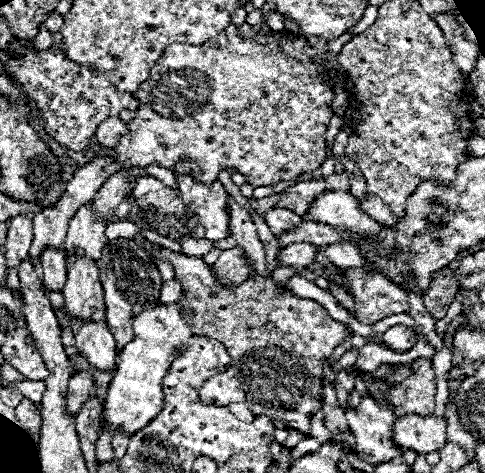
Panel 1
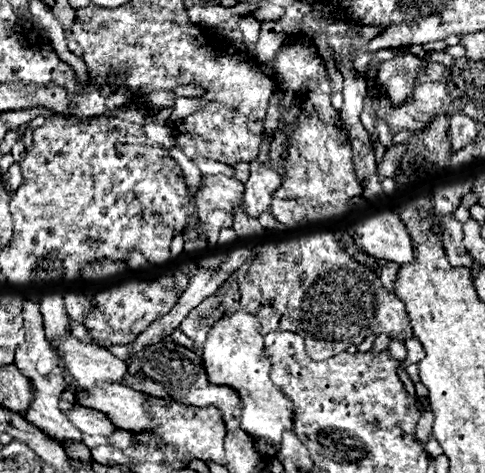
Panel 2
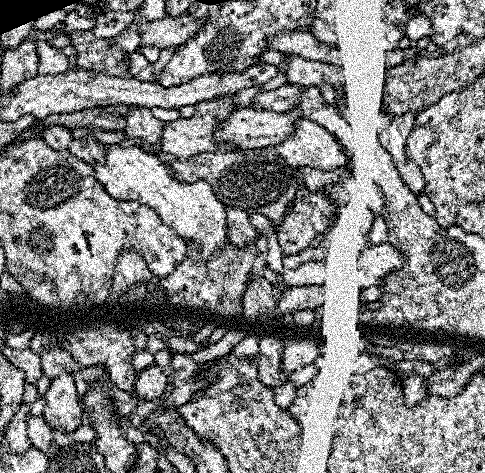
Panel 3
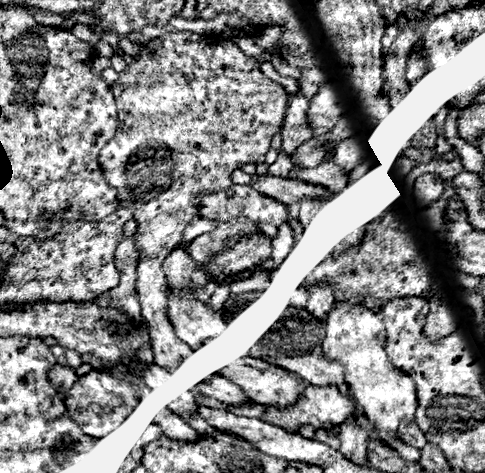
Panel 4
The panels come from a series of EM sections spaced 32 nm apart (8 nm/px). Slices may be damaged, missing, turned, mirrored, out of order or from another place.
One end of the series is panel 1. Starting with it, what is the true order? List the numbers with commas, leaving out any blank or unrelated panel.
1, 4, 3, 2

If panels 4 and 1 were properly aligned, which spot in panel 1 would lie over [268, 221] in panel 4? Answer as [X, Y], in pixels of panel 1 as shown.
[206, 225]

